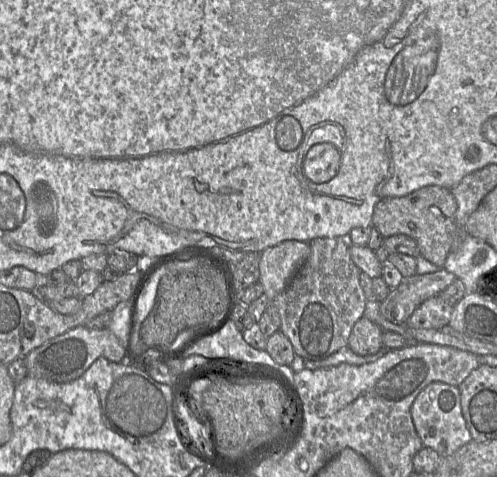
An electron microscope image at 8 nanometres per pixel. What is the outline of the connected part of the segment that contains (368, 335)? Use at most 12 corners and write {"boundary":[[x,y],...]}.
{"boundary":[[362,316],[348,347],[359,356],[384,347],[380,326]]}

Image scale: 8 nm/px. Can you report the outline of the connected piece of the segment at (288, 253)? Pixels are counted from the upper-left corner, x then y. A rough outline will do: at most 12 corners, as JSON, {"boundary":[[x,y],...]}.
{"boundary":[[286,240],[260,253],[259,282],[271,302],[310,256]]}

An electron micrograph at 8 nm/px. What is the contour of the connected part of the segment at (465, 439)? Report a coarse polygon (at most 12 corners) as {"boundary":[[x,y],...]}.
{"boundary":[[432,382],[412,421],[422,445],[441,457],[472,440],[459,388]]}

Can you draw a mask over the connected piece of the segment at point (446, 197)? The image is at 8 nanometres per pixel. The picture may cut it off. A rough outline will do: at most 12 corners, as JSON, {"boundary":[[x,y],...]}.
{"boundary":[[437,185],[374,207],[384,238],[413,238],[439,268],[457,237],[457,203]]}

